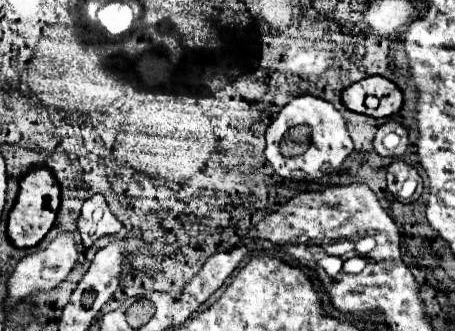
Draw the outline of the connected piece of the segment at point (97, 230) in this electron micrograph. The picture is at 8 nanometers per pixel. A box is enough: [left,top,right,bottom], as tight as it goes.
[76,195,122,249]

